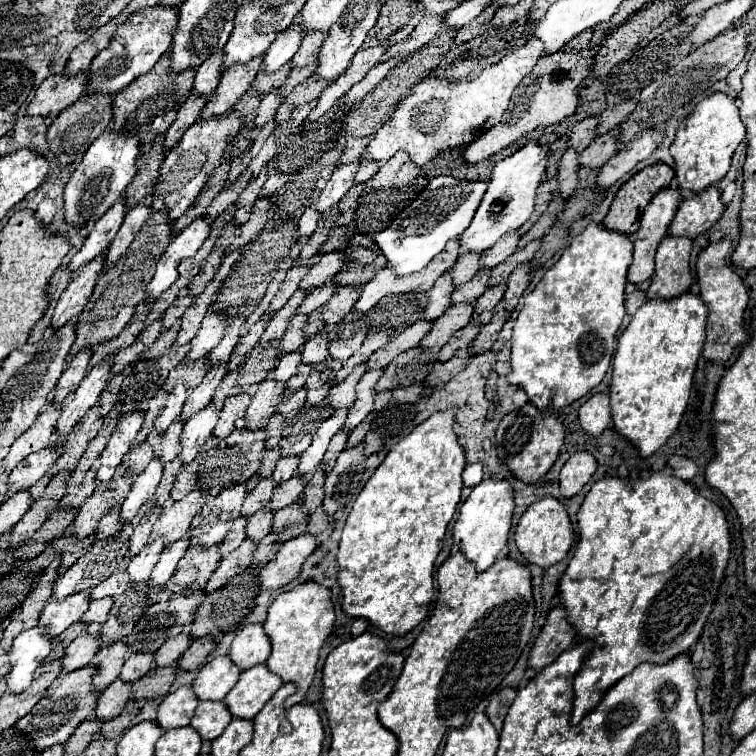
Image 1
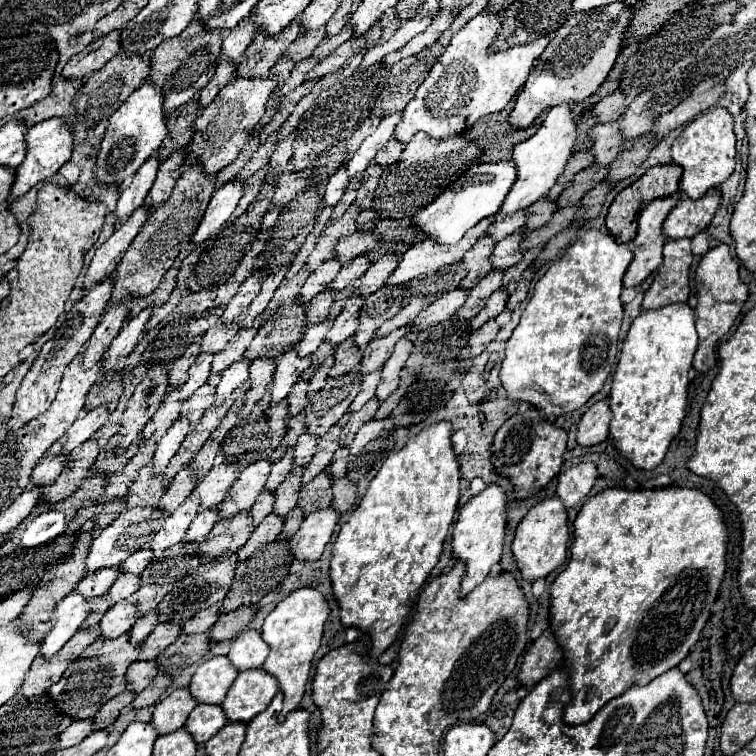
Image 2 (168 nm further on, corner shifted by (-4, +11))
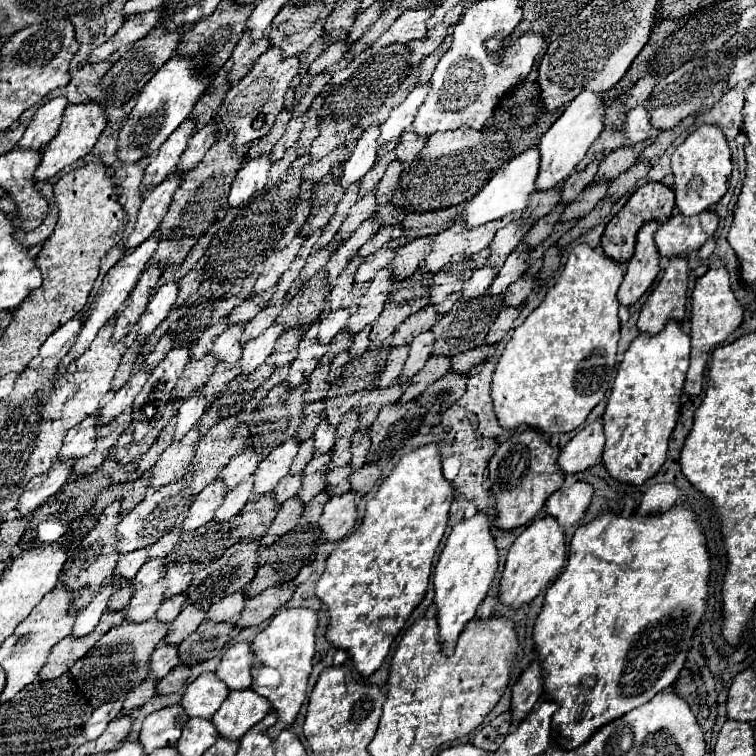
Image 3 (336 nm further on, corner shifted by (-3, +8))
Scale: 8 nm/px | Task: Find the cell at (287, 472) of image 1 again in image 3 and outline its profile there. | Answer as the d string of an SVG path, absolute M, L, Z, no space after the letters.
M323 419L313 435L313 455L323 455L327 451L331 451L333 443L335 443L335 427L329 427L329 423Z

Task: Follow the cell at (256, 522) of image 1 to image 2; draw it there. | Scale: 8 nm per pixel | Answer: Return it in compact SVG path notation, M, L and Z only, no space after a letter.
M296 470L288 474L288 478L276 488L276 502L274 502L274 512L278 516L286 516L300 498L300 488L302 488L302 474Z

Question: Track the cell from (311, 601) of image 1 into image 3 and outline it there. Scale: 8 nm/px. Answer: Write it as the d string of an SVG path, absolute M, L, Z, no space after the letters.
M287 607L281 609L261 631L255 641L251 643L257 659L253 667L253 683L251 689L257 691L259 695L267 697L277 711L279 719L271 727L271 737L277 737L285 727L289 727L307 693L307 679L311 675L311 661L315 655L315 629L319 625L317 611L305 609L305 607Z

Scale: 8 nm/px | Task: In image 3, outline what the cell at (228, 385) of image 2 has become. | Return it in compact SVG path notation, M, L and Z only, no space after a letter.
M271 325L257 339L249 341L243 347L243 355L239 359L239 367L241 367L243 375L249 375L253 369L257 369L269 357L269 353L271 353L277 337L281 335L281 331L283 331L283 325Z

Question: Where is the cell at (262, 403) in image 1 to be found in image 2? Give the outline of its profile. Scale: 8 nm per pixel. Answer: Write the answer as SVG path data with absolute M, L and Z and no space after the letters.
M296 348L286 350L278 364L276 364L276 374L274 374L274 386L272 386L272 404L278 404L284 400L290 392L290 388L298 382L300 374L310 366L310 358L300 358Z

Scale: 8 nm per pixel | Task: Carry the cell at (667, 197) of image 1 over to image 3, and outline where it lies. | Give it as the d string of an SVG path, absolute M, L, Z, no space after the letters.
M649 221L637 233L637 247L627 263L625 279L617 293L621 305L633 305L651 287L653 279L661 269L659 267L661 255L653 241L653 235L659 229L659 225L661 225L659 221Z

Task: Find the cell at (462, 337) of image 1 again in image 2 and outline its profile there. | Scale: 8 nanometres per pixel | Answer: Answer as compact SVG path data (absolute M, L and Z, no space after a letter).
M500 288L496 290L490 300L486 302L486 306L480 310L480 314L476 318L472 318L472 330L478 330L482 324L486 324L490 318L496 318L504 308L506 308L506 302L508 302L508 290L506 288Z

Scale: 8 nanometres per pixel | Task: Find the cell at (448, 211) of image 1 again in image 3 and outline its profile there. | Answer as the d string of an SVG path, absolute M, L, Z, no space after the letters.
M527 149L525 153L513 157L507 165L503 165L491 179L487 179L487 183L467 201L463 201L459 205L459 213L457 217L461 217L461 221L467 225L467 229L479 227L483 223L501 219L509 213L519 213L527 207L527 199L529 195L535 191L535 177L537 177L537 169L539 169L539 151Z

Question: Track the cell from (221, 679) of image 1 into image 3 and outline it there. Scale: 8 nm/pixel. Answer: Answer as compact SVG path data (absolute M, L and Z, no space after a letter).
M203 671L193 683L187 685L181 705L189 717L211 719L221 703L227 699L227 685L211 671Z

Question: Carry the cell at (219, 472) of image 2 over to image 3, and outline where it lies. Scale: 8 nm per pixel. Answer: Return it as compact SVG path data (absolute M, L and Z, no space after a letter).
M247 447L243 453L235 455L229 464L223 467L219 479L223 479L227 489L235 489L243 479L253 475L262 460L261 455L253 447Z

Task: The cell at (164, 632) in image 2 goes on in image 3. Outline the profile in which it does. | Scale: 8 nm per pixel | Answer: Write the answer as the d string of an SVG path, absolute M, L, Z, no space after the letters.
M187 605L177 619L169 625L169 631L163 639L163 643L171 643L171 645L179 645L183 639L187 639L205 619L205 611L201 607L195 605Z

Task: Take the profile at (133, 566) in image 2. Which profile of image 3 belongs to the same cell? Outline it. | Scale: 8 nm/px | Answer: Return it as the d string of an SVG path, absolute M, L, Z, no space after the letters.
M173 529L173 531L167 533L165 537L161 537L157 543L149 545L149 547L147 547L147 551L149 551L149 559L165 557L165 555L173 549L173 545L179 541L179 537L181 537L181 531L179 531L179 529Z

